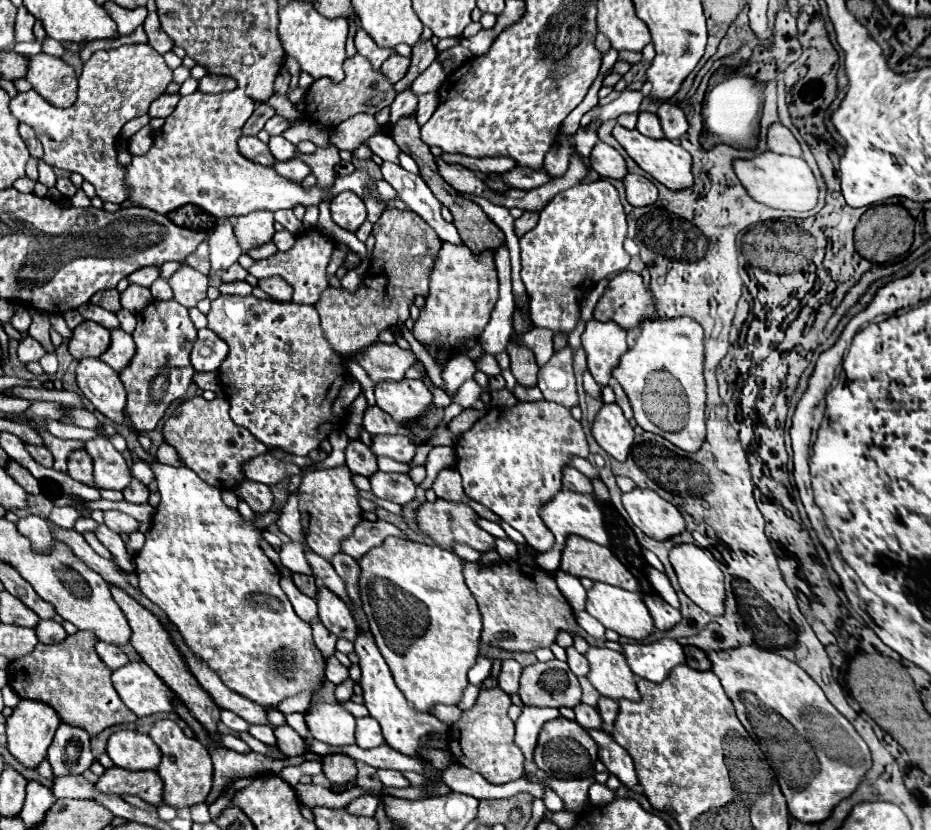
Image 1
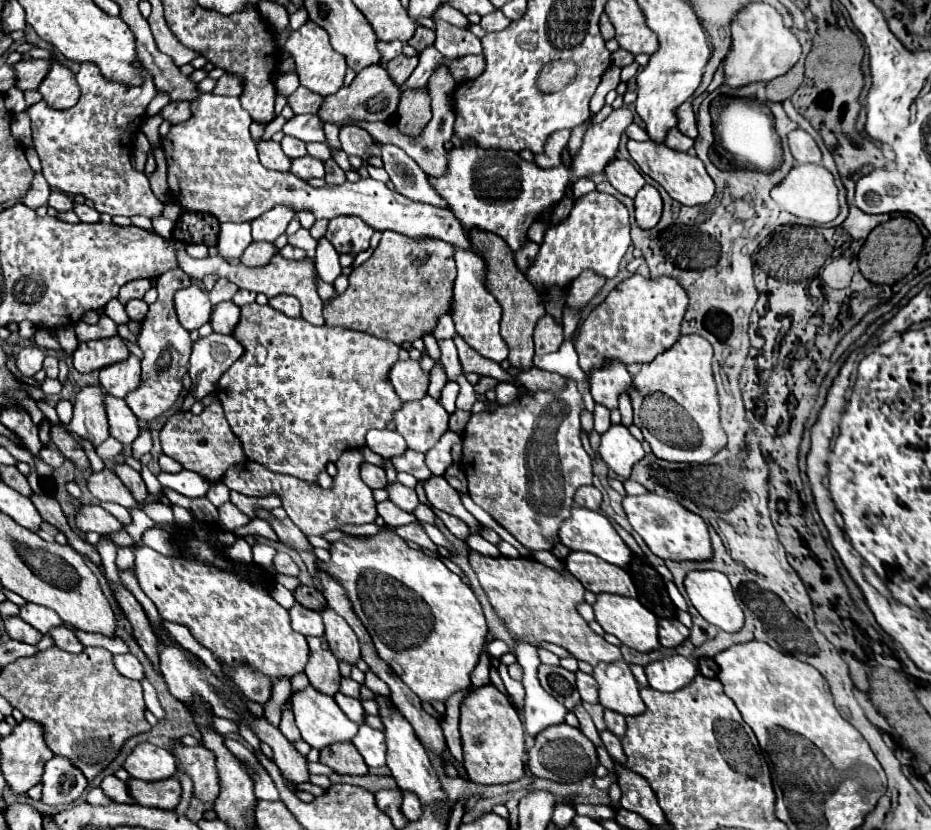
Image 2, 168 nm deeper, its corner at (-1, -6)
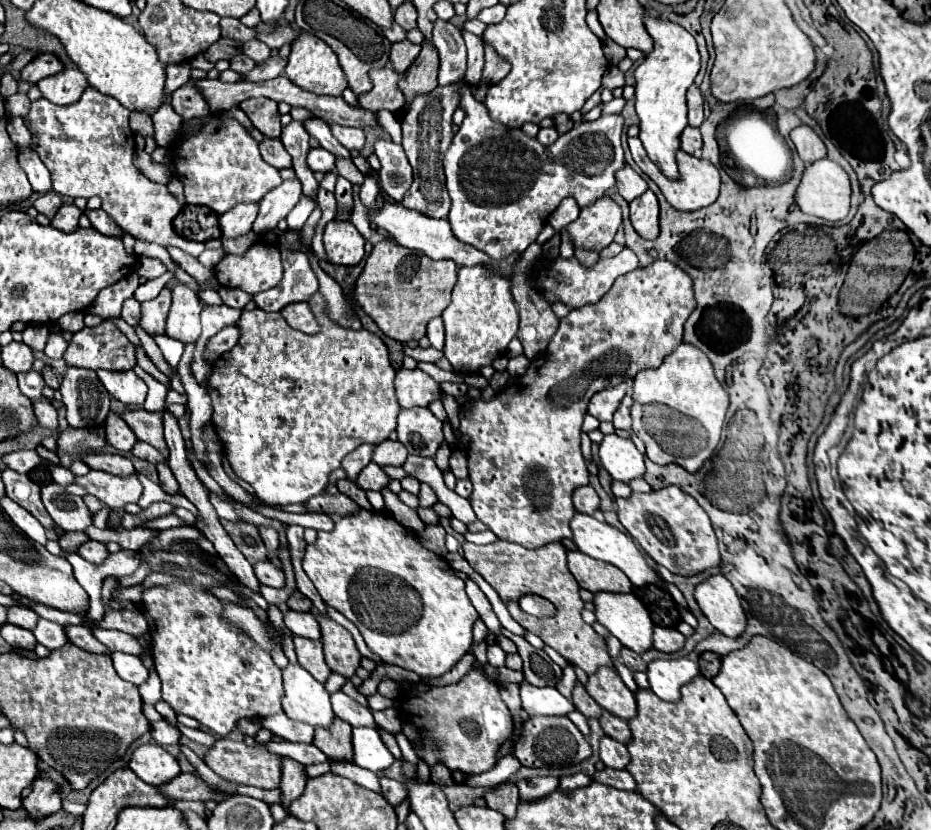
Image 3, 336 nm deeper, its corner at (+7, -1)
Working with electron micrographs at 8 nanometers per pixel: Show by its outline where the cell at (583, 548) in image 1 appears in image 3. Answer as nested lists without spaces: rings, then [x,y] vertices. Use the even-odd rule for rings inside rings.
[[[579,550],[567,554],[569,570],[581,588],[589,592],[633,592],[629,578],[613,564],[595,560]]]

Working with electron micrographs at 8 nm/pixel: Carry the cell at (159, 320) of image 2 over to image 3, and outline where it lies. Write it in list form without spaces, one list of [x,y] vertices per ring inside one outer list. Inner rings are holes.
[[[163,288],[161,294],[149,302],[141,304],[141,328],[145,328],[147,334],[163,334],[167,312],[171,308],[171,290]]]

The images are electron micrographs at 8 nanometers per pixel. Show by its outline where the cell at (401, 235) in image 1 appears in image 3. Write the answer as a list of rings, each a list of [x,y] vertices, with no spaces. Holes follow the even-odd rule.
[[[383,240],[373,246],[373,250],[365,262],[365,268],[355,284],[353,298],[361,306],[361,310],[379,326],[379,330],[385,336],[399,340],[399,342],[409,342],[409,340],[421,340],[425,336],[425,326],[429,324],[429,320],[439,316],[449,306],[455,284],[457,284],[455,262],[433,262],[425,254],[417,254],[409,248]]]

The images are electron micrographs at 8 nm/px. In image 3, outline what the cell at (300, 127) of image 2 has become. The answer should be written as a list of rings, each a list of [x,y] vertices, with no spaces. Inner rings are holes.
[[[313,118],[313,120],[303,122],[303,124],[305,124],[305,128],[309,128],[309,134],[315,136],[315,138],[321,142],[321,146],[323,146],[325,150],[329,150],[331,154],[335,154],[337,158],[351,158],[351,152],[333,138],[329,126],[327,126],[323,120]]]

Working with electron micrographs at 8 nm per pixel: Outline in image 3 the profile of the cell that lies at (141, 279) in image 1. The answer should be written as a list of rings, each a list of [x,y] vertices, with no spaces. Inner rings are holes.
[[[133,272],[113,286],[105,288],[99,292],[95,302],[89,306],[89,314],[99,314],[101,318],[119,318],[121,314],[121,304],[133,296],[135,288],[139,286],[139,274]]]

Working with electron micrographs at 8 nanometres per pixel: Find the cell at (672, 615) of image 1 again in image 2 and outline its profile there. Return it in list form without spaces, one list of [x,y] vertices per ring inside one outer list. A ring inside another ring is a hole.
[[[679,619],[659,621],[659,643],[663,647],[677,647],[689,637],[689,629]]]

